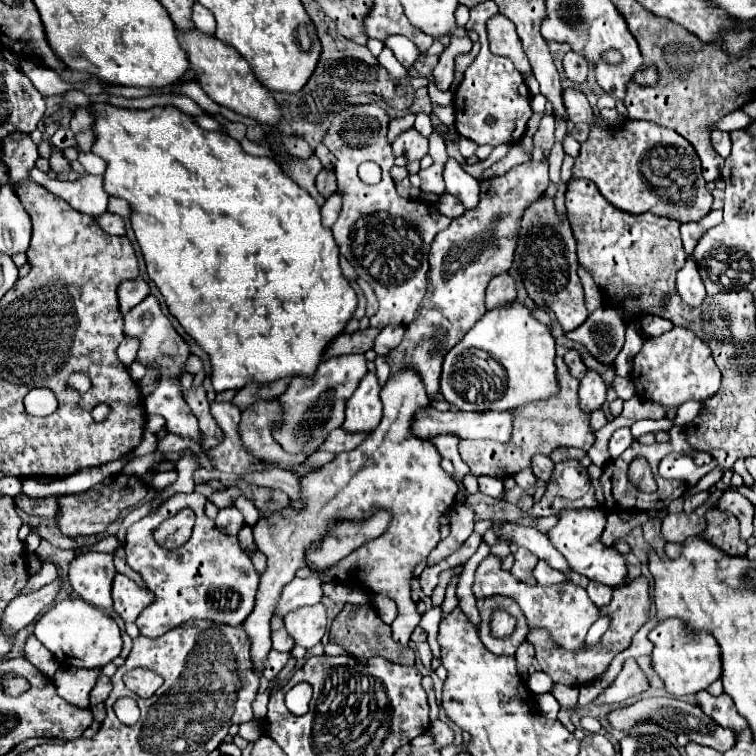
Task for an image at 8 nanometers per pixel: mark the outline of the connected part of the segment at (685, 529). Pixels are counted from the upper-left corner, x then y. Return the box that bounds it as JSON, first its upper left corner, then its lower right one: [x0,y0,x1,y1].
[661,503,709,543]

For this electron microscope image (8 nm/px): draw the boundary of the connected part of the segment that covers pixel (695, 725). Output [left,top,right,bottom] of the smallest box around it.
[609,697,735,753]

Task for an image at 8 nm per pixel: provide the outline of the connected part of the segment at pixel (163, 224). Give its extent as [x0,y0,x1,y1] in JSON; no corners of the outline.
[91,105,357,393]

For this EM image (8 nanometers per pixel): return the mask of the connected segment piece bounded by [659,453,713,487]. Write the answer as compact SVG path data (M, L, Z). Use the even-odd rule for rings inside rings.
M669 453L659 465L659 473L663 473L667 479L683 479L689 483L689 487L695 487L699 483L699 479L705 473L709 473L711 469L713 469L713 465L695 467L695 461L683 453Z

